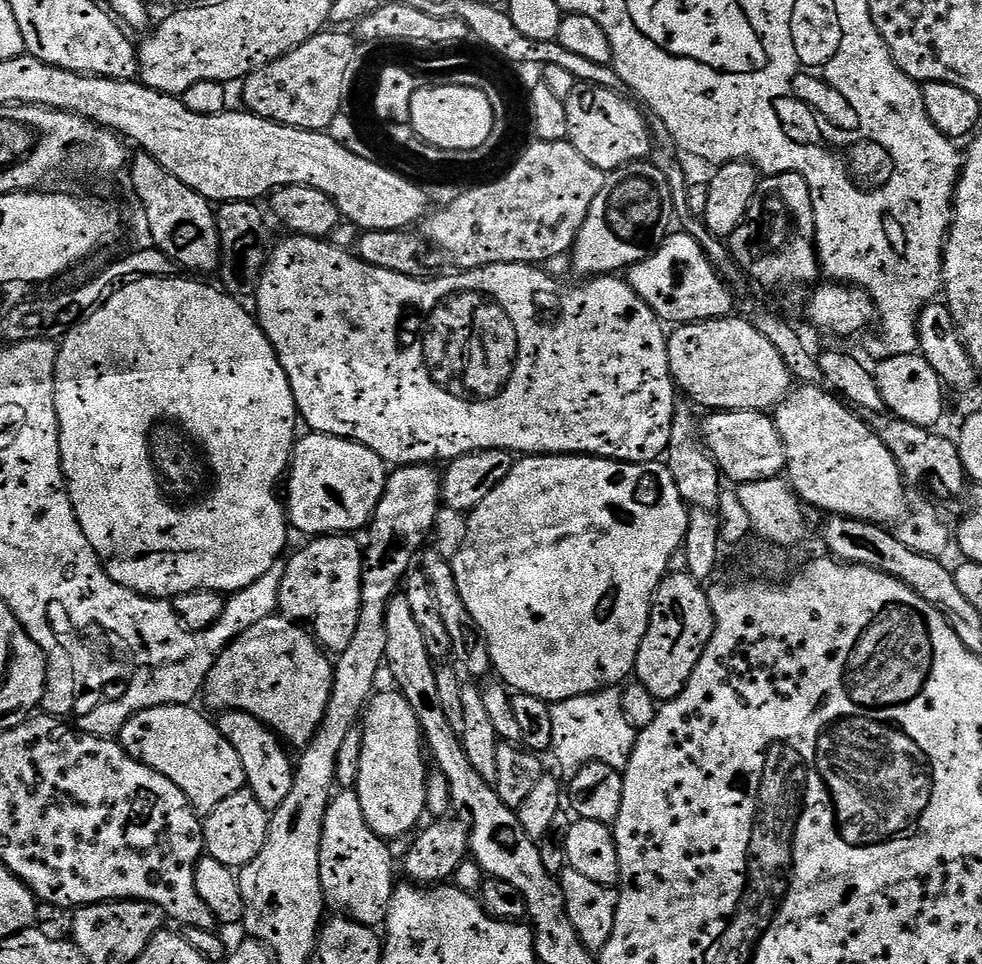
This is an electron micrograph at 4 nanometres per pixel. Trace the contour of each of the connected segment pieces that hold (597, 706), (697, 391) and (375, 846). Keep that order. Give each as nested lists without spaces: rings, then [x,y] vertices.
[[[615,687],[594,692],[591,696],[579,696],[569,700],[555,701],[550,707],[550,719],[554,726],[551,755],[568,778],[576,775],[582,766],[590,762],[606,762],[610,766],[623,768],[636,745],[637,729],[632,729],[624,713],[624,700]]]
[[[700,320],[697,324],[681,324],[675,329],[676,333],[668,336],[668,361],[670,374],[677,389],[684,392],[693,405],[704,410],[718,412],[768,412],[780,407],[788,393],[793,391],[794,381],[786,362],[774,350],[769,339],[758,332],[753,321],[732,320]]]
[[[340,790],[332,797],[326,810],[326,822],[322,830],[322,850],[320,851],[320,877],[324,895],[329,905],[337,904],[339,911],[350,920],[356,920],[367,928],[375,929],[383,925],[388,914],[388,904],[392,900],[392,852],[384,837],[379,836],[366,822],[362,814],[362,802],[354,790]]]

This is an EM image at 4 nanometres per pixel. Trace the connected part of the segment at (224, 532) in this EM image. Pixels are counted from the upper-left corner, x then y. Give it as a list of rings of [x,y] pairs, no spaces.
[[[177,274],[162,278],[142,278],[130,286],[122,286],[122,290],[118,290],[118,294],[114,294],[114,298],[110,298],[110,302],[106,302],[98,310],[94,310],[94,314],[90,314],[90,318],[86,318],[86,322],[74,326],[74,330],[70,330],[67,336],[59,341],[56,353],[56,413],[60,423],[60,465],[64,468],[68,497],[72,499],[76,517],[86,538],[90,538],[90,546],[94,546],[98,558],[104,563],[104,572],[110,574],[110,578],[114,578],[114,582],[135,592],[140,592],[143,596],[153,598],[175,598],[194,590],[210,590],[221,594],[231,594],[242,590],[246,586],[250,586],[250,582],[258,582],[258,578],[262,578],[262,574],[266,574],[266,570],[270,570],[270,566],[274,566],[285,555],[284,547],[288,544],[288,532],[290,533],[285,501],[281,497],[280,500],[276,497],[276,483],[279,480],[281,483],[285,479],[292,459],[292,449],[298,439],[298,431],[296,432],[298,413],[294,394],[290,390],[290,382],[286,378],[286,370],[282,370],[271,342],[266,338],[255,315],[249,309],[247,312],[240,305],[243,303],[237,297],[228,295],[219,287],[211,288],[210,285],[199,284],[196,280],[199,279],[185,278],[183,275]]]

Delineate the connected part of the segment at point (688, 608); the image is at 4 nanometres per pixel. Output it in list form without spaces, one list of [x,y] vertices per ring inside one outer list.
[[[668,572],[652,596],[648,629],[642,646],[638,646],[635,679],[640,679],[641,686],[656,702],[678,698],[690,682],[690,674],[694,674],[694,666],[698,666],[715,629],[716,619],[705,585],[687,572]]]

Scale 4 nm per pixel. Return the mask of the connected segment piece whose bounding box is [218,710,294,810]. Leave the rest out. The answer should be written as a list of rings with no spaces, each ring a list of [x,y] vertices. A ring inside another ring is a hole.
[[[224,710],[219,716],[220,733],[226,738],[226,742],[230,742],[230,746],[234,746],[234,750],[238,750],[238,758],[242,758],[242,770],[246,770],[248,779],[246,787],[254,794],[254,798],[258,798],[263,808],[274,810],[282,806],[282,802],[286,802],[286,794],[290,794],[294,771],[293,757],[288,757],[289,749],[271,728],[250,714]]]

